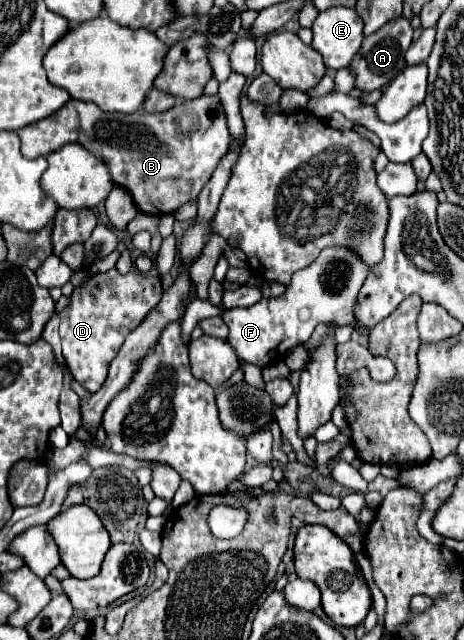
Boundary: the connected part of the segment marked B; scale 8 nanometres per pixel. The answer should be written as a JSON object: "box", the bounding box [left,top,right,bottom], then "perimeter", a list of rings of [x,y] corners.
{"box":[17,96,231,216],"perimeter":[[[201,96],[195,100],[187,100],[183,104],[177,102],[171,110],[161,112],[161,114],[147,114],[143,110],[133,112],[133,114],[103,112],[93,102],[69,100],[61,110],[57,110],[49,118],[29,124],[29,126],[21,128],[17,134],[21,138],[21,152],[27,158],[47,156],[53,150],[59,150],[61,146],[65,146],[69,142],[77,142],[77,144],[85,146],[95,158],[105,162],[105,166],[111,172],[113,182],[117,186],[125,188],[133,196],[133,200],[141,212],[157,214],[157,216],[171,214],[185,202],[197,200],[199,192],[203,190],[205,182],[209,182],[221,156],[229,150],[229,140],[231,140],[223,106],[221,106],[219,98],[215,98],[215,96]]]}

